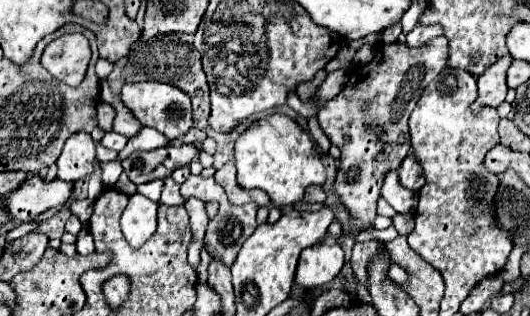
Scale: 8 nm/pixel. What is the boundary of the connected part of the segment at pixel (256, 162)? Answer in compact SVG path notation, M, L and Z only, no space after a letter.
M271 115L253 123L235 141L237 183L243 189L261 189L269 195L271 205L279 211L303 201L307 187L325 185L325 167L317 145L293 119L287 115Z

